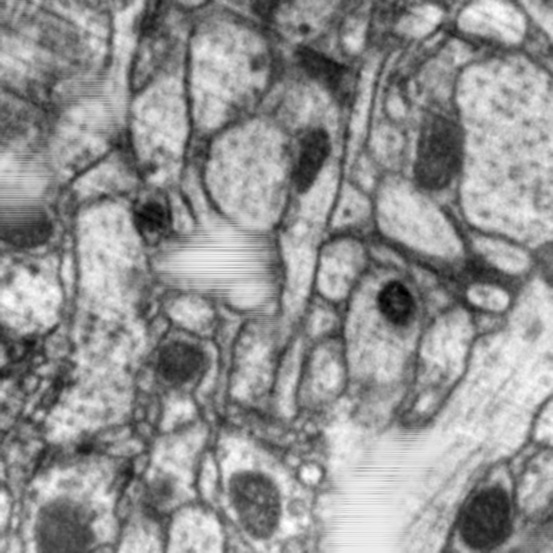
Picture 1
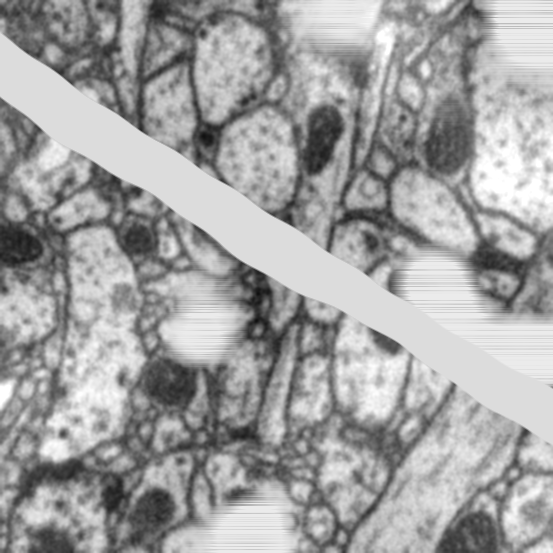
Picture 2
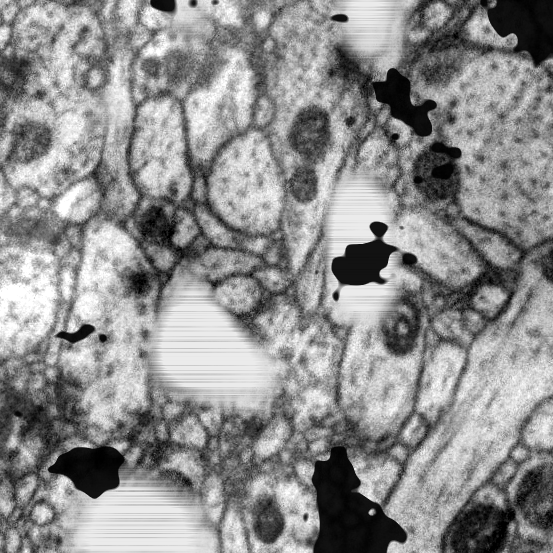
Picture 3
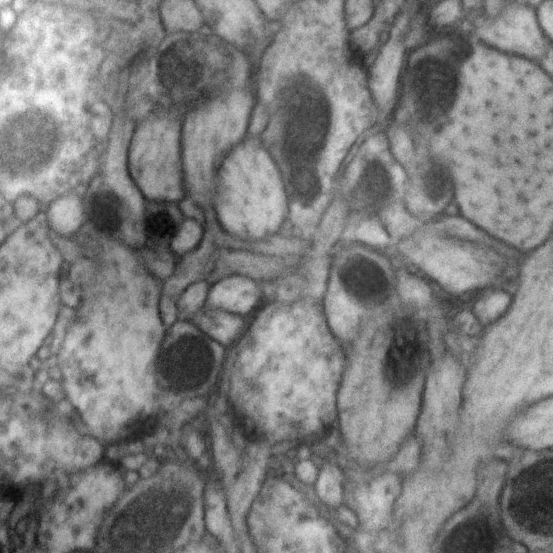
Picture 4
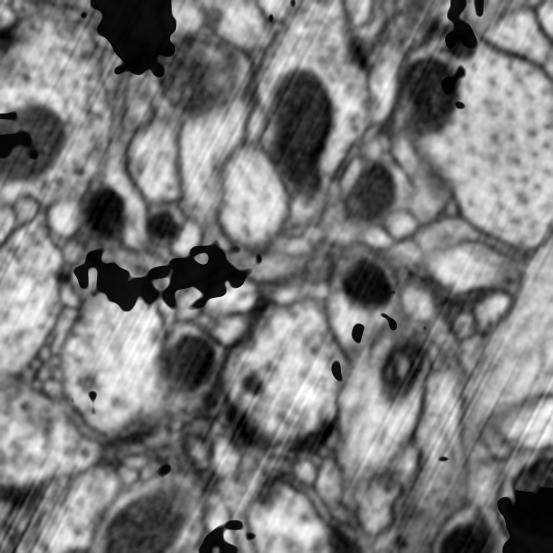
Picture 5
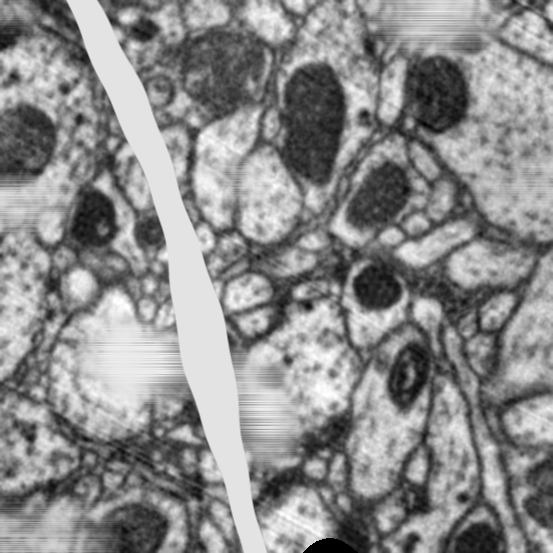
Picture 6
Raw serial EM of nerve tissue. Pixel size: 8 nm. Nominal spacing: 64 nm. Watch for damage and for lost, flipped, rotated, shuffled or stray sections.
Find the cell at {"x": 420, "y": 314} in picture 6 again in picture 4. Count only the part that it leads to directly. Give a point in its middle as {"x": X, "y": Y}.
{"x": 414, "y": 292}

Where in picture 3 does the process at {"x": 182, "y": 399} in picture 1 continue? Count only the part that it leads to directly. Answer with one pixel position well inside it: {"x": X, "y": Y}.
{"x": 190, "y": 433}

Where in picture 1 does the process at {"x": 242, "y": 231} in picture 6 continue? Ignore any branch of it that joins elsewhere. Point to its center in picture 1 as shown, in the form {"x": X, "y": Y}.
{"x": 249, "y": 174}

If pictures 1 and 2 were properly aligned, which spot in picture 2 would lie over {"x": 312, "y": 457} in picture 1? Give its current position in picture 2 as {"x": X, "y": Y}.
{"x": 302, "y": 473}

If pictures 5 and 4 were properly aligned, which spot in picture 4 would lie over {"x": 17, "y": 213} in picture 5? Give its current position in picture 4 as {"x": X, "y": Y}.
{"x": 17, "y": 213}

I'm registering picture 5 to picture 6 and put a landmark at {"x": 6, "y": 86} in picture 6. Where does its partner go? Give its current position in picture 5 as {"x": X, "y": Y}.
{"x": 16, "y": 83}

